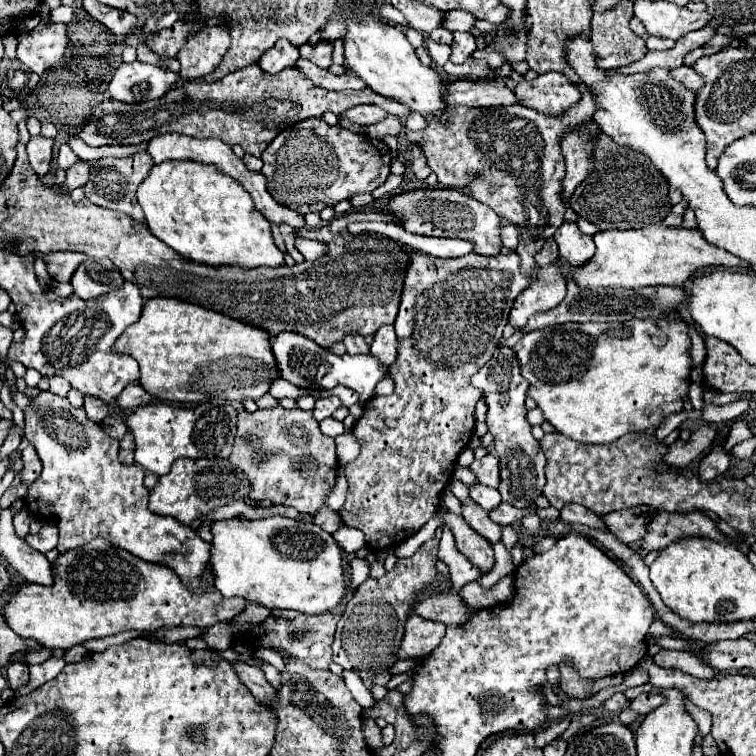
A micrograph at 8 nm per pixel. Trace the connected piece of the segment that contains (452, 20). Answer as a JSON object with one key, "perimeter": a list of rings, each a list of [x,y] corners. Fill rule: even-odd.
{"perimeter":[[[450,10],[446,12],[446,24],[442,24],[442,28],[446,28],[448,32],[468,32],[474,26],[474,16],[462,10]]]}

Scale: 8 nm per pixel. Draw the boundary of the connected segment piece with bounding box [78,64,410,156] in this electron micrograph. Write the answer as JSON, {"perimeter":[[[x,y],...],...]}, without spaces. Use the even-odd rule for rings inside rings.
{"perimeter":[[[250,64],[238,72],[226,74],[222,80],[216,80],[206,94],[202,104],[202,82],[188,82],[188,86],[180,90],[172,90],[160,100],[150,100],[142,104],[124,104],[112,98],[102,100],[102,104],[94,110],[94,116],[86,122],[86,126],[78,132],[78,136],[88,146],[106,146],[106,144],[140,144],[154,136],[166,132],[178,132],[192,138],[218,138],[228,146],[240,144],[244,152],[260,156],[266,146],[290,124],[300,120],[322,116],[326,110],[334,114],[342,114],[344,110],[358,104],[376,104],[392,116],[408,116],[410,108],[402,108],[402,104],[394,104],[394,100],[386,100],[378,96],[374,90],[344,90],[330,92],[320,86],[314,86],[304,74],[296,68],[286,68],[278,74],[268,74],[258,68],[258,64]]]}

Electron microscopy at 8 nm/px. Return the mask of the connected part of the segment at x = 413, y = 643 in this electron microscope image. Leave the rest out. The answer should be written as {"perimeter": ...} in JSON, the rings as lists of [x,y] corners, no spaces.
{"perimeter":[[[412,614],[406,620],[406,634],[398,650],[398,658],[424,658],[428,656],[444,638],[446,626],[442,622],[426,620],[418,614]]]}

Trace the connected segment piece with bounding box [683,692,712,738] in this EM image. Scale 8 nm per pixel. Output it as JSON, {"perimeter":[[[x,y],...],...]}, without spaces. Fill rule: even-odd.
{"perimeter":[[[684,692],[683,696],[684,696],[684,703],[686,706],[686,710],[688,710],[688,713],[692,716],[692,718],[694,718],[694,720],[698,722],[699,735],[702,738],[705,737],[710,733],[712,726],[712,718],[710,714],[705,710],[702,710],[697,706],[694,706],[694,704],[692,704],[690,700],[688,700],[688,697]]]}

